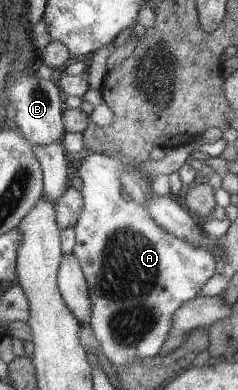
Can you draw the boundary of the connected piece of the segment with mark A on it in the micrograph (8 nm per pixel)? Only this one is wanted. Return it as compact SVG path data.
M89 152L82 159L76 174L83 179L83 210L74 226L75 246L72 252L81 265L89 291L89 327L99 341L103 356L119 369L127 367L129 363L143 363L158 355L168 335L174 331L175 311L183 303L200 295L201 287L215 275L216 268L215 255L211 255L207 249L195 247L185 239L179 239L166 231L143 205L124 199L119 181L122 168L127 168L125 163L102 153Z

